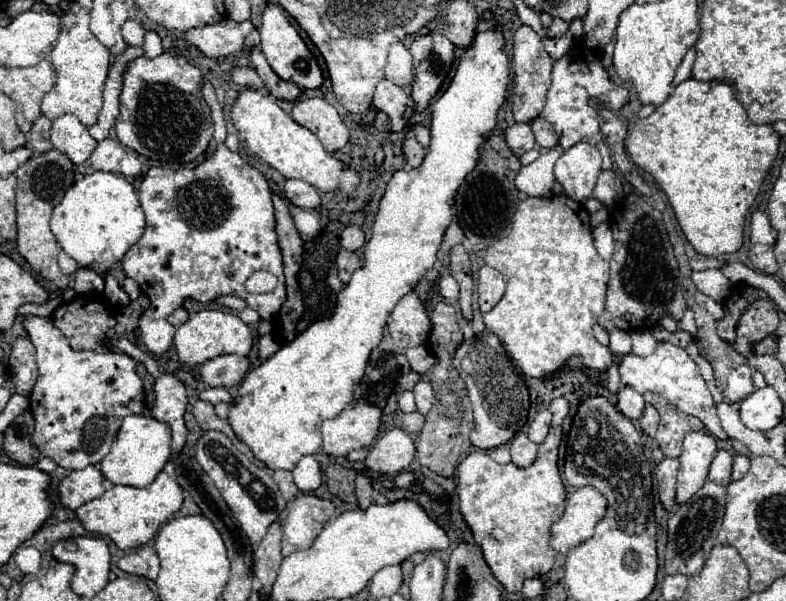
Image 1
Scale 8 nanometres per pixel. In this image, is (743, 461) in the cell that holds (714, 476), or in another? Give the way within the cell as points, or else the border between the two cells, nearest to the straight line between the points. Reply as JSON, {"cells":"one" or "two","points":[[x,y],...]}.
{"cells":"two","points":[[732,481],[731,476],[735,454]]}

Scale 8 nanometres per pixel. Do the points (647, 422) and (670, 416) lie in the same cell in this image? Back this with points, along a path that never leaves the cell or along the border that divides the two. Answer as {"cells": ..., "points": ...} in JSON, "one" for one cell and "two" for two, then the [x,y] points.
{"cells":"two","points":[[646,405],[654,406],[659,411],[660,414],[660,424],[656,436],[653,439]]}

